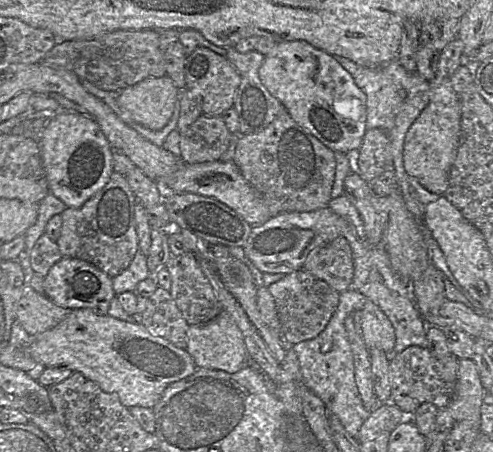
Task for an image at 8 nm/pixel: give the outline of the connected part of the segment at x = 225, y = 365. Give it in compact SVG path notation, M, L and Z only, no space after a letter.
M221 310L216 317L204 324L188 326L185 350L197 367L235 373L248 363L242 332L227 311Z

